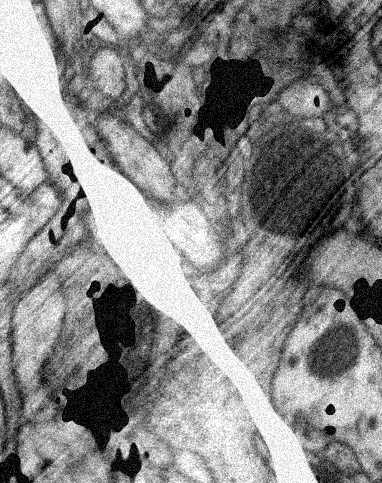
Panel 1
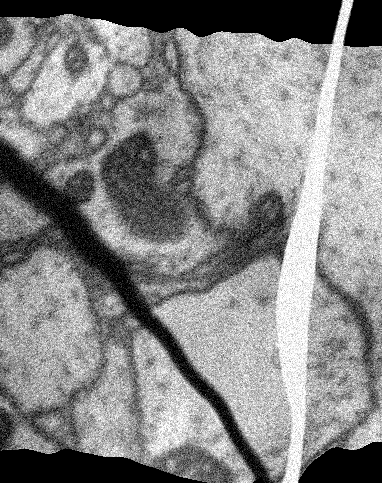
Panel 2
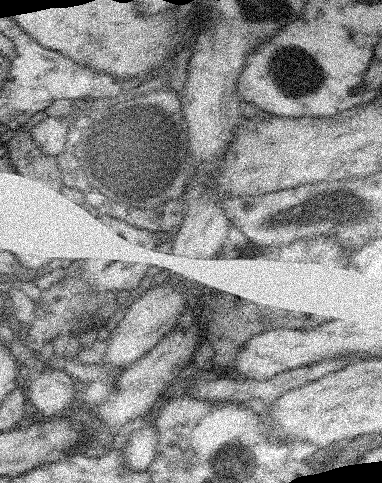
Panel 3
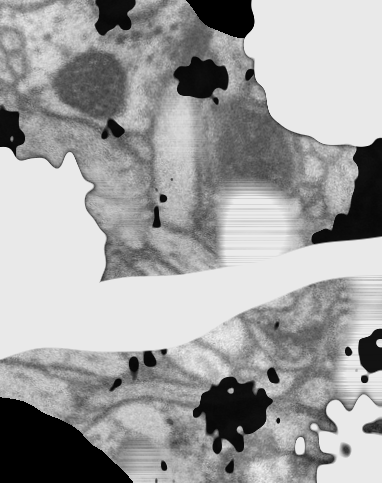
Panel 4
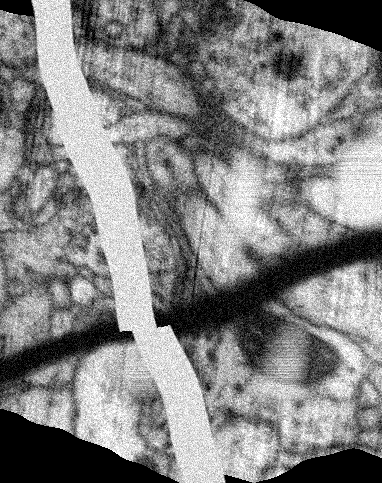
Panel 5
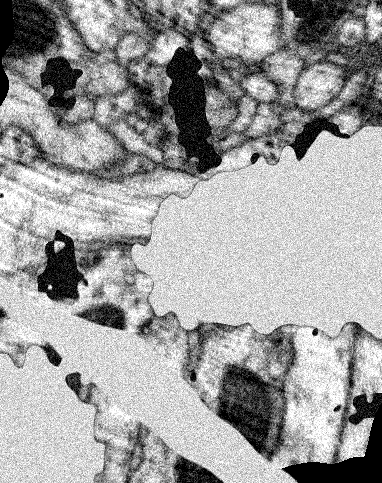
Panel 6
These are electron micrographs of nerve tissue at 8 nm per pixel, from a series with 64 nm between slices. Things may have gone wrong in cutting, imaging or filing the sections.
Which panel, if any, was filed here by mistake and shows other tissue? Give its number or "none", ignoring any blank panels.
2

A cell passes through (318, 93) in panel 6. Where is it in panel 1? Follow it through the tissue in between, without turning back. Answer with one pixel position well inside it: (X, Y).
(106, 70)

